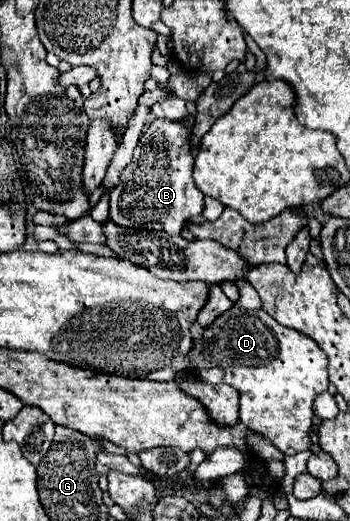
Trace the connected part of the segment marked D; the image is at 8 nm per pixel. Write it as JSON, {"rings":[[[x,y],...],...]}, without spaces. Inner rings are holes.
{"rings":[[[234,304],[230,310],[220,314],[210,326],[204,328],[202,344],[200,340],[194,342],[192,350],[188,352],[188,360],[188,366],[176,374],[174,382],[180,382],[182,376],[194,374],[204,384],[230,384],[240,394],[240,422],[246,428],[264,434],[282,454],[288,456],[298,454],[310,446],[308,432],[314,418],[312,402],[320,392],[328,388],[328,358],[314,340],[278,324],[264,310],[254,312]]]}

